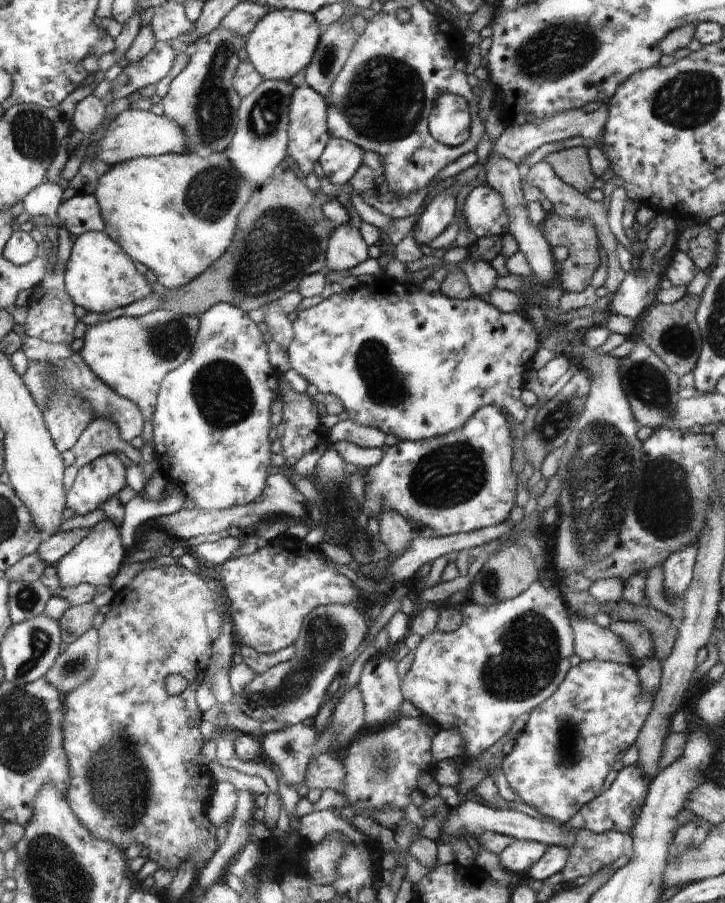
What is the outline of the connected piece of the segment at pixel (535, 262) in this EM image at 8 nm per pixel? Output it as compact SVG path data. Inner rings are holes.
M490 156L488 158L488 185L498 194L506 206L508 212L508 233L514 237L518 244L518 248L526 255L530 268L532 269L533 276L540 283L541 288L550 285L556 276L556 268L554 268L554 257L552 254L551 246L546 242L542 234L540 225L534 226L528 218L527 200L522 194L522 186L520 184L520 173L518 173L518 165L514 164L511 160L500 158L500 156Z

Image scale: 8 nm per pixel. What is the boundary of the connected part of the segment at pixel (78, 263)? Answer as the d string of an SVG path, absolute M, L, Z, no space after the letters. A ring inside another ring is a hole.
M88 231L78 235L65 264L65 288L75 304L89 312L110 312L146 298L152 292L146 278L134 268L130 255L104 232Z

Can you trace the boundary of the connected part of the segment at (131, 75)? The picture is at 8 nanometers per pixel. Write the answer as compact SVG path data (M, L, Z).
M156 41L154 48L142 60L128 63L111 81L112 101L128 98L140 88L160 82L170 72L177 56L170 41Z

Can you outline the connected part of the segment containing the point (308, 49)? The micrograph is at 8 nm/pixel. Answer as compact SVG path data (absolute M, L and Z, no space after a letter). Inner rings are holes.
M290 9L269 10L247 36L244 47L262 80L290 80L311 63L322 29L312 13Z

